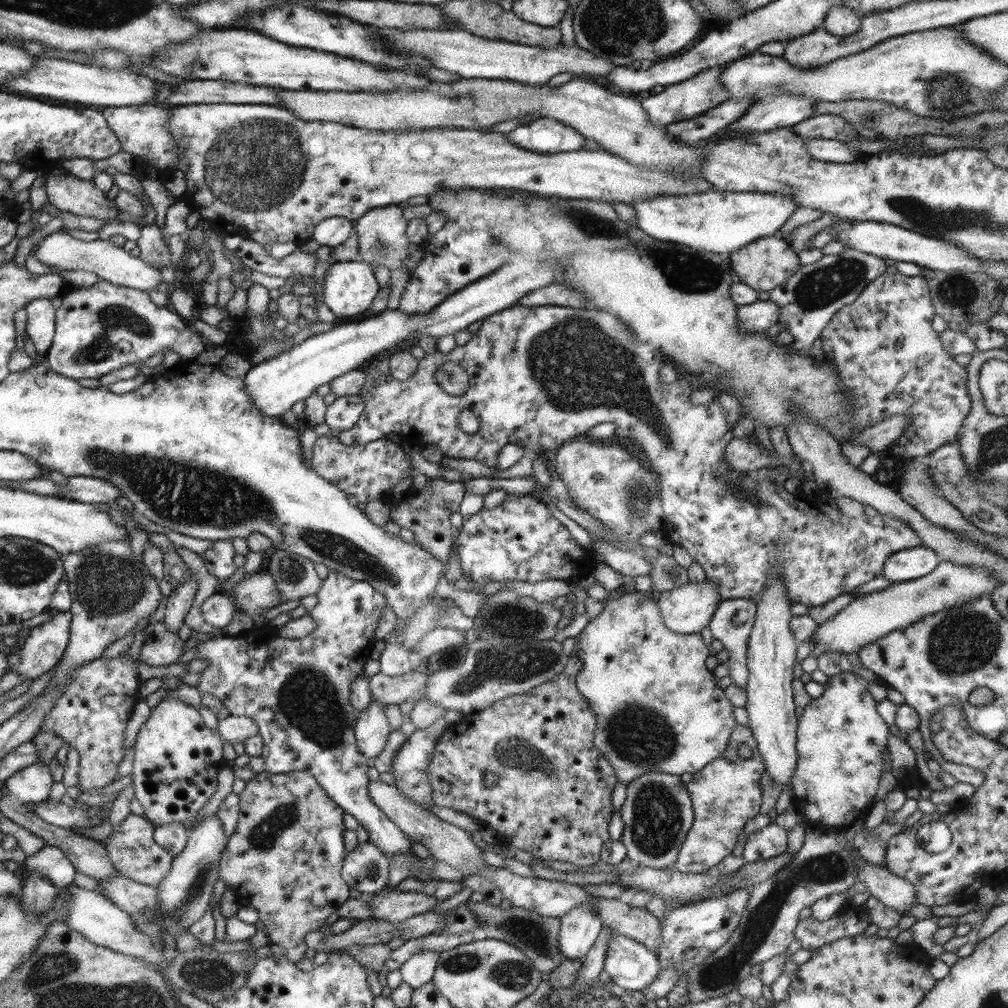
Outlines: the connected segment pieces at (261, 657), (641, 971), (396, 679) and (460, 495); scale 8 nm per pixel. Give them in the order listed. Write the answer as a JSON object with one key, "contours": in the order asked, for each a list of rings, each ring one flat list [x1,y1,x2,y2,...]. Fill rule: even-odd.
{"contours":[[[329,570,315,596,319,602,307,614,317,626,305,638,289,640,281,636,279,628,265,626,263,630,251,630,251,634,237,638,215,636,213,640,199,642,195,646,195,660,207,660,209,668,199,672,199,684,195,688,221,700,229,716,247,716,253,720,259,730,257,736,263,738,261,758,265,772,309,772,315,776,317,784,345,814,351,814,359,822,369,834,369,842,389,860,393,856,411,858,413,870,409,880,413,880,423,860,411,854,411,840,377,808,369,794,369,766,357,746,357,712,351,704,353,680,373,660,373,644,377,644,377,632,381,632,381,614,387,600,367,582,351,582,335,570],[297,730,301,730,305,740,315,744,315,750,297,750]],[[613,932,607,942,603,970,619,988,641,992,653,984,661,966,657,954,651,954,641,944]],[[411,670,401,676,385,676,385,674,373,674,367,678,371,702,381,704,415,704,417,700,423,700,427,694,427,680,431,676,425,670]],[[427,478,423,490,417,490,417,492,411,490,409,494,405,494,403,500,399,500,391,508,391,522,395,522,399,528,409,530,409,534,413,534,415,542,425,552,429,552,431,556,435,556,443,564,447,564,447,558,451,554,453,538,457,536,457,528,453,528,449,524,449,516,453,512,457,512,457,508,461,506,465,494,467,494,467,490,465,490,463,480,461,482,445,482,445,480]]]}

